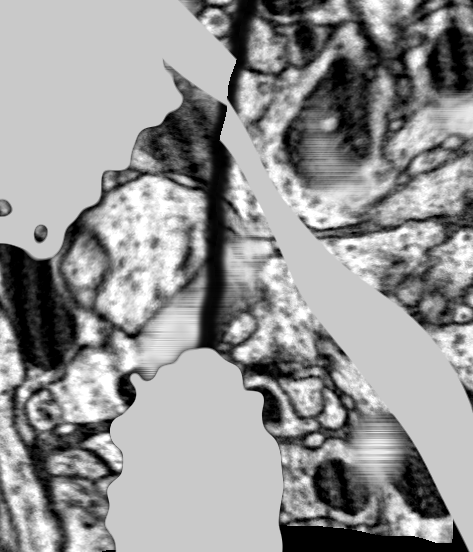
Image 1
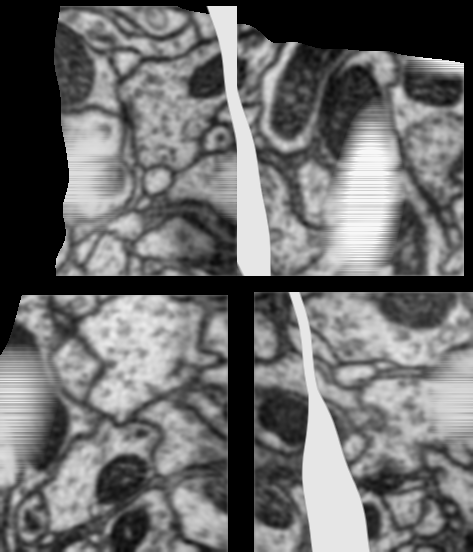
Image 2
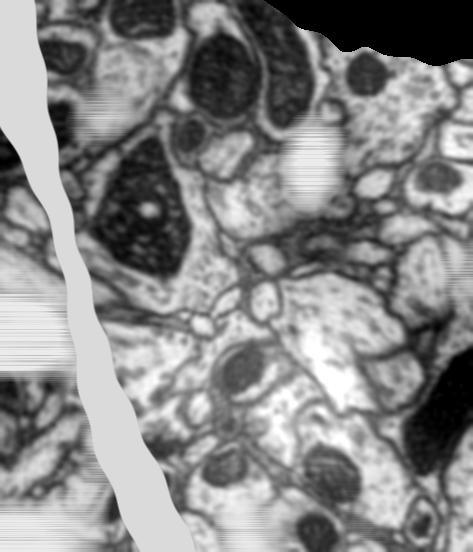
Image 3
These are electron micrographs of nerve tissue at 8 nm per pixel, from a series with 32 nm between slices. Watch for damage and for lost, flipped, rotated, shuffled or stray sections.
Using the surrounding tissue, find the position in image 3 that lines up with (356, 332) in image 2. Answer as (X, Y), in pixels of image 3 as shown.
(198, 283)

